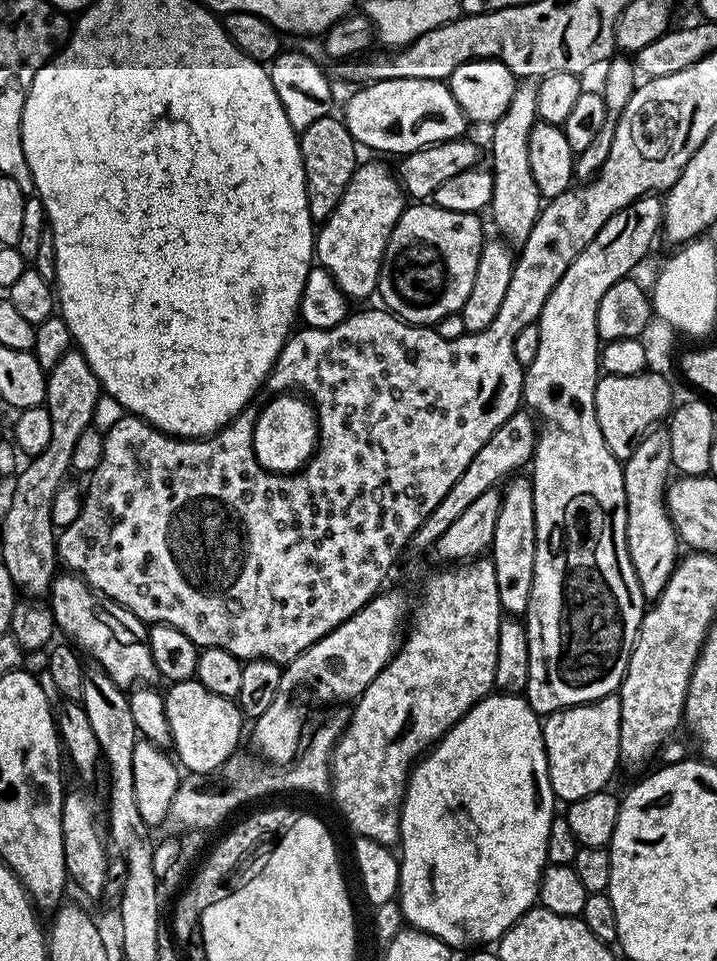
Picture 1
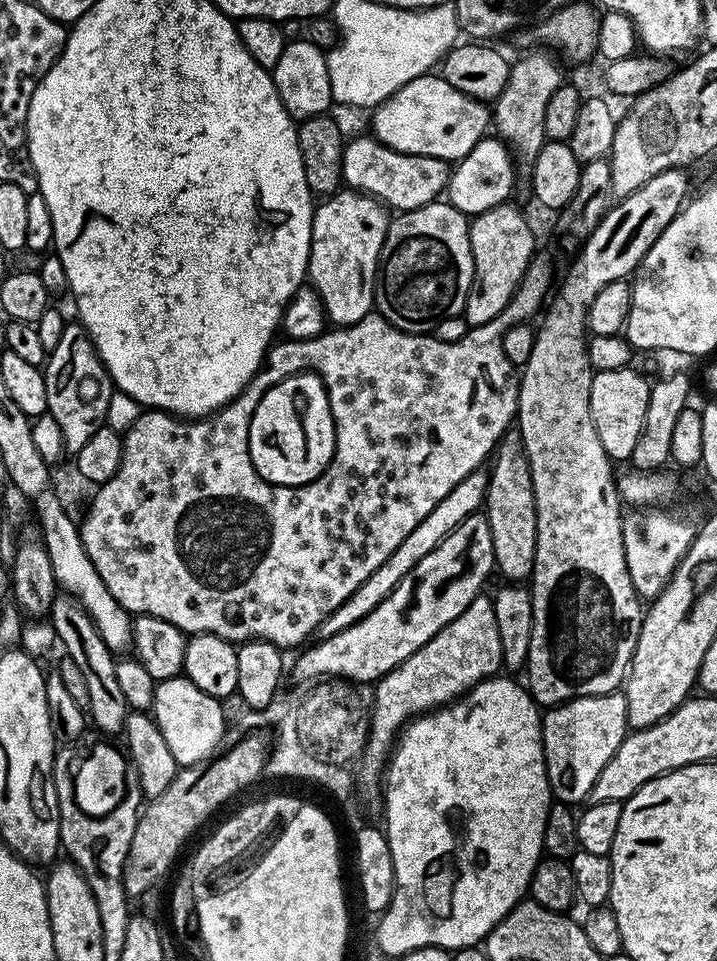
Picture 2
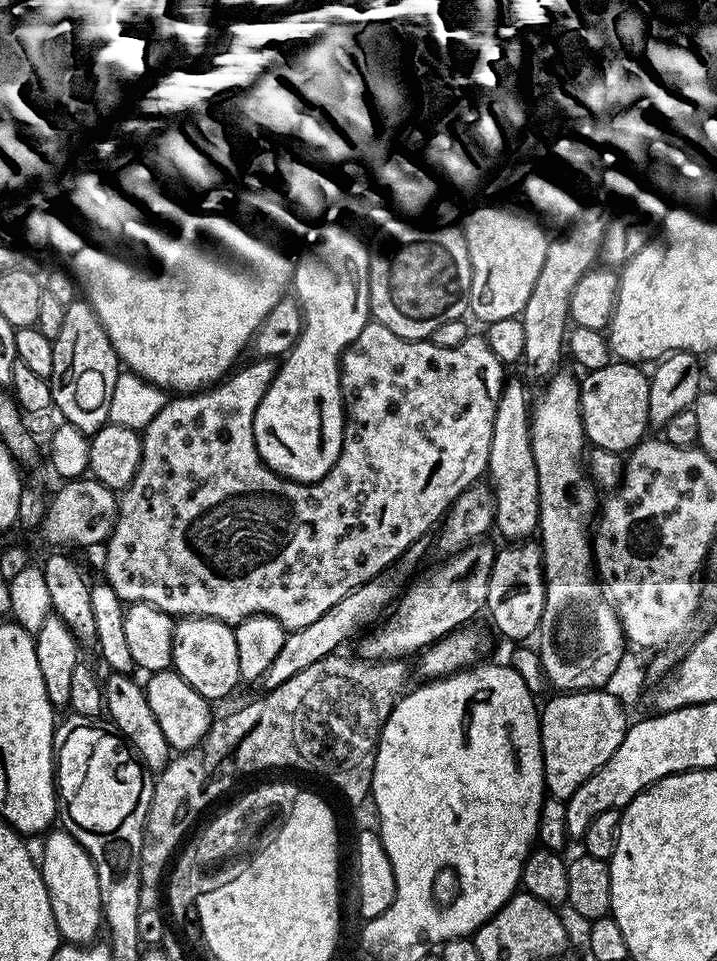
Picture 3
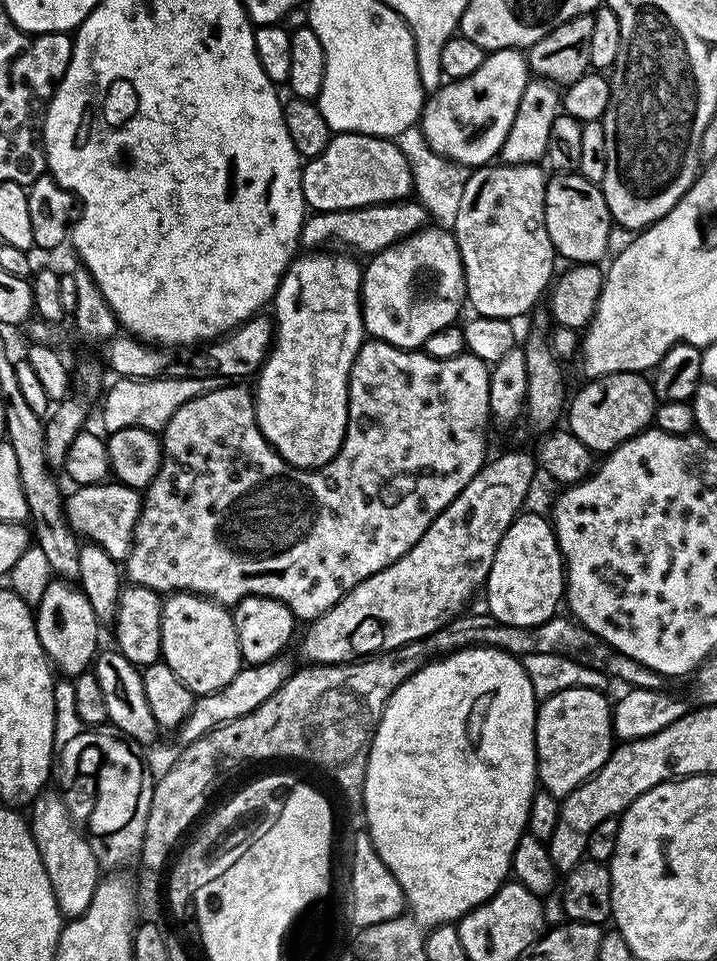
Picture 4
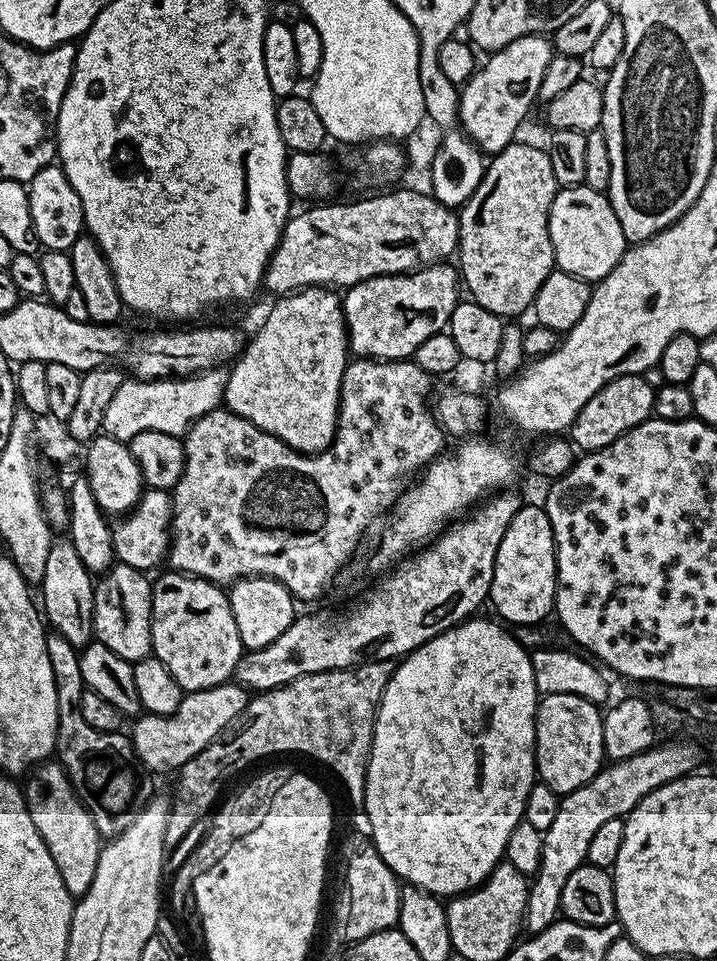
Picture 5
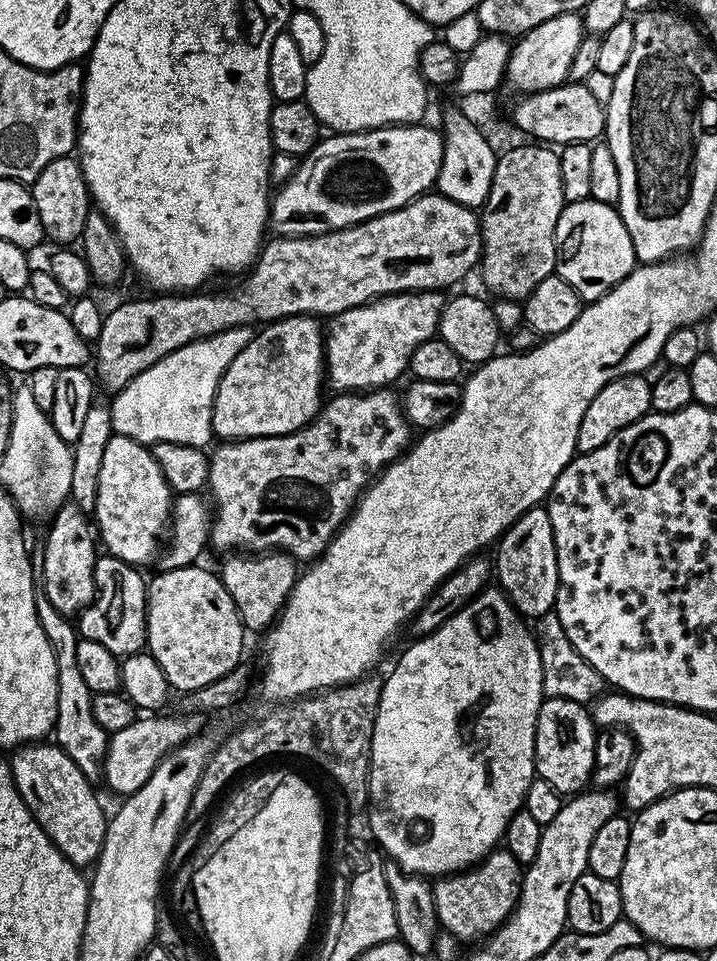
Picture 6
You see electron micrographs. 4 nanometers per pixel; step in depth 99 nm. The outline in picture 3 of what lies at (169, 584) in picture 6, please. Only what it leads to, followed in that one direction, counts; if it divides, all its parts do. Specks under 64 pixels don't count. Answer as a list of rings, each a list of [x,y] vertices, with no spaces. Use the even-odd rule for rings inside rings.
[[[185,616],[177,619],[172,668],[209,702],[217,702],[216,700],[222,699],[223,696],[230,695],[236,684],[241,683],[238,670],[238,642],[233,625],[205,616]]]

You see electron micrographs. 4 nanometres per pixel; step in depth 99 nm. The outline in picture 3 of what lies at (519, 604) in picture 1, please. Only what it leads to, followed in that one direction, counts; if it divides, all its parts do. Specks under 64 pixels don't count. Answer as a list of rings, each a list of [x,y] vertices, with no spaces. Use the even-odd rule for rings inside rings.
[[[505,379],[504,389],[498,398],[498,410],[494,412],[494,430],[490,438],[490,458],[486,469],[494,498],[494,528],[508,542],[524,542],[537,535],[540,527],[540,495],[538,494],[538,466],[534,466],[532,449],[532,409],[528,404],[529,385],[523,379]]]

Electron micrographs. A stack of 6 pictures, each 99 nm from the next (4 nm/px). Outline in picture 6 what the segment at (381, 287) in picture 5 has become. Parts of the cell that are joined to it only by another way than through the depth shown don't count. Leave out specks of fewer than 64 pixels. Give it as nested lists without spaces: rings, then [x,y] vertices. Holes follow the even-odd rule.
[[[443,291],[434,292],[399,292],[393,296],[380,296],[369,304],[354,306],[342,314],[331,317],[326,324],[326,339],[324,341],[324,363],[326,365],[326,380],[336,387],[337,393],[363,392],[377,388],[388,388],[408,372],[408,363],[422,342],[433,339],[440,326],[440,315],[446,303]]]

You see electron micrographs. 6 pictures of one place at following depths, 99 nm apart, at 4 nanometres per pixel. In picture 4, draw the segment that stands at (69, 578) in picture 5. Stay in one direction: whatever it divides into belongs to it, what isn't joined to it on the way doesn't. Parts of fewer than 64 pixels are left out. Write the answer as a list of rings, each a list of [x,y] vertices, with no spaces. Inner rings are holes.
[[[53,579],[46,586],[46,594],[42,594],[40,603],[35,605],[36,629],[38,642],[42,642],[42,650],[48,656],[48,663],[64,678],[75,678],[93,667],[98,655],[100,631],[102,625],[94,614],[94,606],[90,606],[90,598],[75,583]]]

